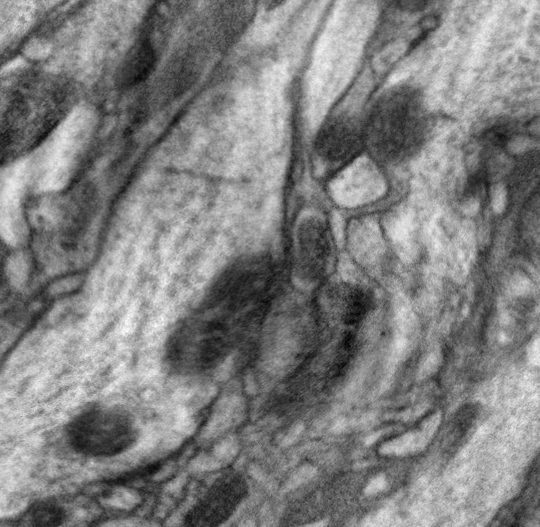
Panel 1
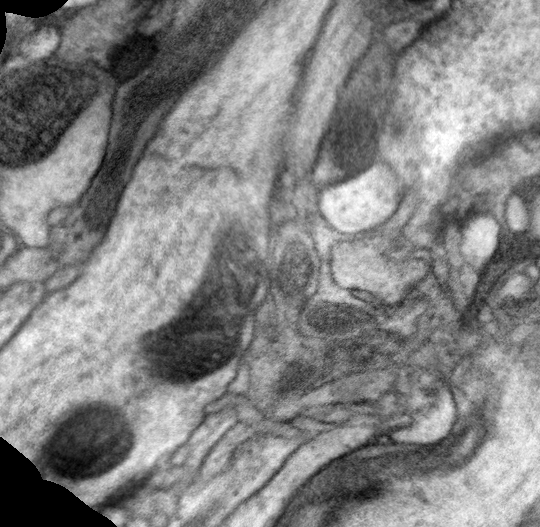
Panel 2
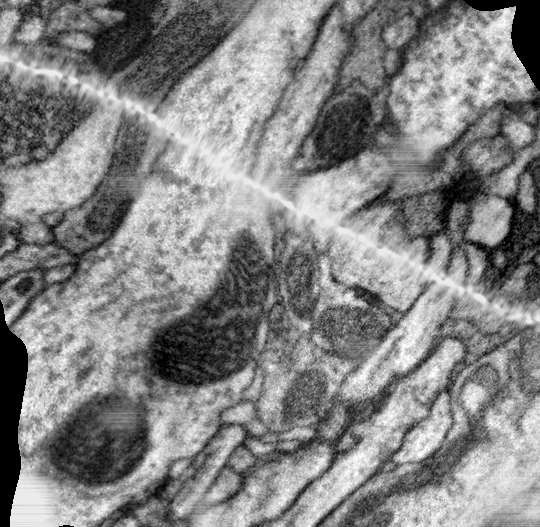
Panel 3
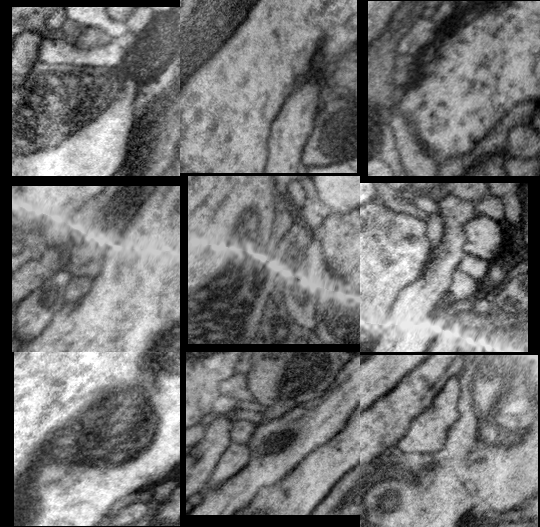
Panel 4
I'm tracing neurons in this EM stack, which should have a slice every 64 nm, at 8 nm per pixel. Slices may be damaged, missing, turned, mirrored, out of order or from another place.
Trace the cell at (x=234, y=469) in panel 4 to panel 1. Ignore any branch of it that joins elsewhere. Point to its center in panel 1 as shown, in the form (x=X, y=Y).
(x=228, y=449)

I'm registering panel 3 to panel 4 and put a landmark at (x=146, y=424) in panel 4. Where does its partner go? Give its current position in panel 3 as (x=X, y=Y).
(x=134, y=436)

